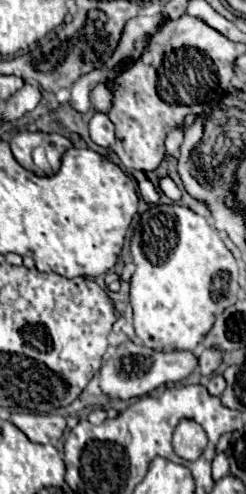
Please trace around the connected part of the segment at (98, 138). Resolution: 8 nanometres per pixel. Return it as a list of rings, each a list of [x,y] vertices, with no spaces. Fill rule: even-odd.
[[[96,112],[92,116],[90,138],[102,148],[110,148],[114,144],[114,124],[110,122],[110,118],[104,112]]]

